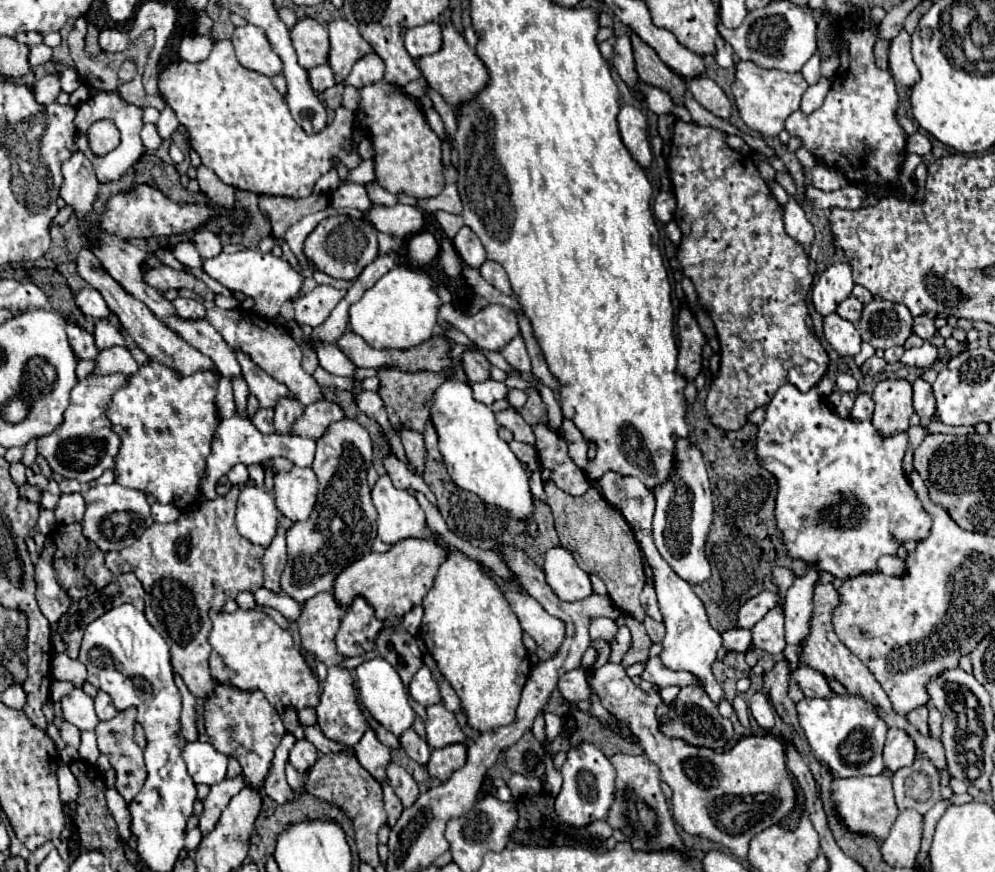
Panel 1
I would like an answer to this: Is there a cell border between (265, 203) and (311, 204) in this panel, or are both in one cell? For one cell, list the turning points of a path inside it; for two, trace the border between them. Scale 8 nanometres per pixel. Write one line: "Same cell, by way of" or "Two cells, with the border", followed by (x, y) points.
Same cell, by way of (288, 208)

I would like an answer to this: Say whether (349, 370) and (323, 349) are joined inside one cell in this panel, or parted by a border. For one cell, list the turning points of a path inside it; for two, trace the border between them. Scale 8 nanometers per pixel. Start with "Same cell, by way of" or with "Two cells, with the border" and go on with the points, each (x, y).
Same cell, by way of (335, 363)

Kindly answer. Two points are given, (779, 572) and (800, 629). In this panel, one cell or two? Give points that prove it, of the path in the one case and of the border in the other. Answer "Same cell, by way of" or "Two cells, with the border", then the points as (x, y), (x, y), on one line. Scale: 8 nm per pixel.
Two cells, with the border (783, 608), (786, 593), (788, 592), (788, 589), (790, 589), (790, 587), (794, 584), (794, 581), (797, 578)

